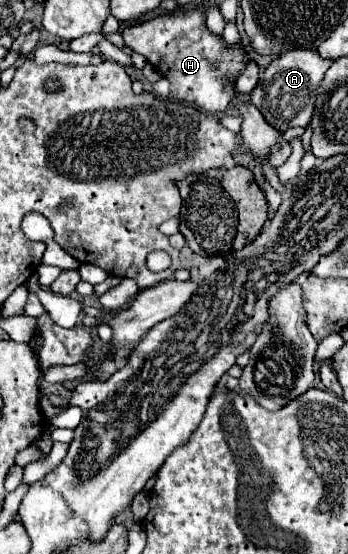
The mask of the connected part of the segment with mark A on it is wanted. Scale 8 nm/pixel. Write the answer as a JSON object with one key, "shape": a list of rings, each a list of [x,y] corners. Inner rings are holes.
{"shape":[[[290,50],[276,56],[264,70],[262,80],[252,90],[252,104],[262,112],[264,120],[272,124],[280,136],[290,126],[308,126],[316,104],[316,88],[320,86],[332,60],[322,60],[314,50]]]}

